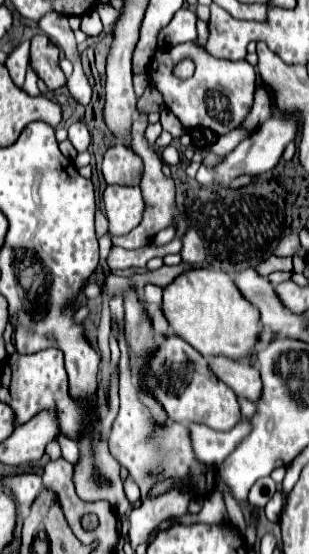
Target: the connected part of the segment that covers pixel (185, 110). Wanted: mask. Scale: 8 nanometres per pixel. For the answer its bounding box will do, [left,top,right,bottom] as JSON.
[148,41,256,135]

